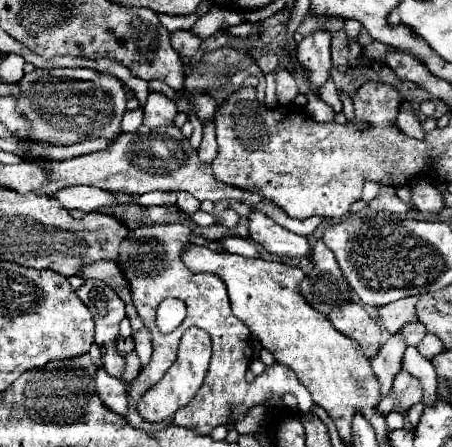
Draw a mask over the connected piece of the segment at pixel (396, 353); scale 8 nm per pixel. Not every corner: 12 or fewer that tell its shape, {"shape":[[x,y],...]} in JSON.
{"shape":[[398,331],[370,359],[382,397],[402,367],[406,339]]}

